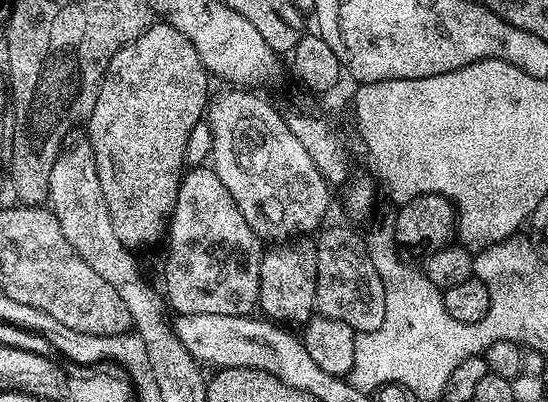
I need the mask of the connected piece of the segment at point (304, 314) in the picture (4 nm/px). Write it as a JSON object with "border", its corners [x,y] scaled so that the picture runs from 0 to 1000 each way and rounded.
{"border":[[[524,597],[482,629],[473,679],[471,769],[489,794],[509,806],[558,803],[575,771],[575,699],[578,697],[578,627],[573,600]]]}

